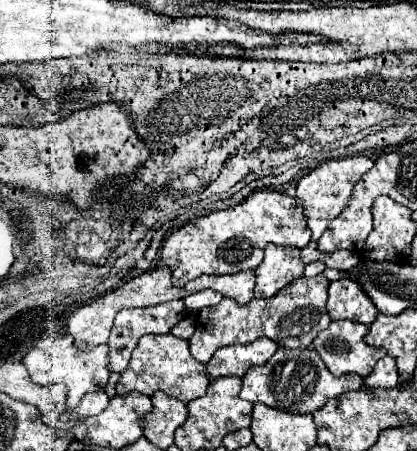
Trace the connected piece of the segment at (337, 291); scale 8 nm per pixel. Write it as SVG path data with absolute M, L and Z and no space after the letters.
M340 279L332 281L328 287L328 313L332 319L350 319L370 325L376 319L378 309L356 281Z

